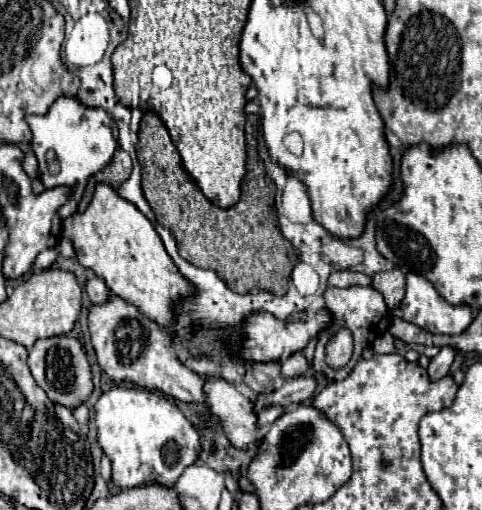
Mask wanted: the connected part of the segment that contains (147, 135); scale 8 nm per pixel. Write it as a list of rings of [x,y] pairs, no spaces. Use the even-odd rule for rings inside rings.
[[[145,112],[139,126],[137,160],[143,172],[145,198],[153,208],[157,222],[167,230],[171,230],[171,234],[179,242],[181,258],[187,258],[187,262],[191,262],[193,266],[215,270],[219,278],[223,278],[227,288],[239,294],[247,294],[255,288],[261,288],[277,296],[285,296],[289,288],[291,270],[295,262],[299,262],[299,254],[291,252],[289,242],[283,238],[277,226],[277,210],[273,200],[277,188],[271,176],[265,172],[265,166],[257,154],[257,126],[259,126],[259,116],[249,114],[245,124],[247,154],[249,154],[247,174],[241,182],[239,204],[227,210],[213,206],[201,194],[195,182],[193,186],[189,184],[189,176],[181,166],[179,152],[173,146],[161,118],[153,112]],[[281,282],[283,282],[283,288],[281,288]]]

